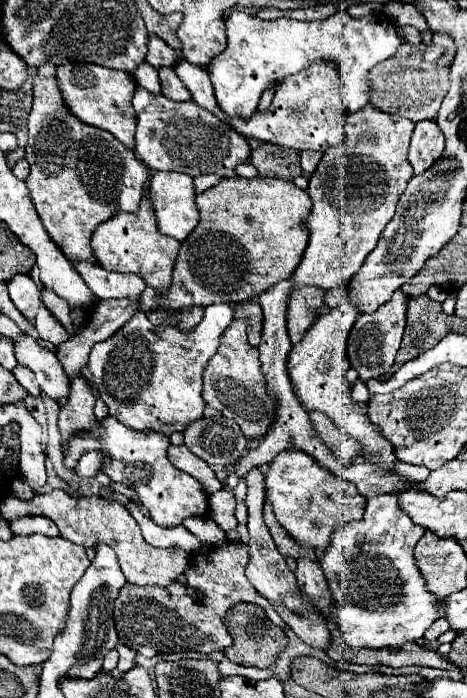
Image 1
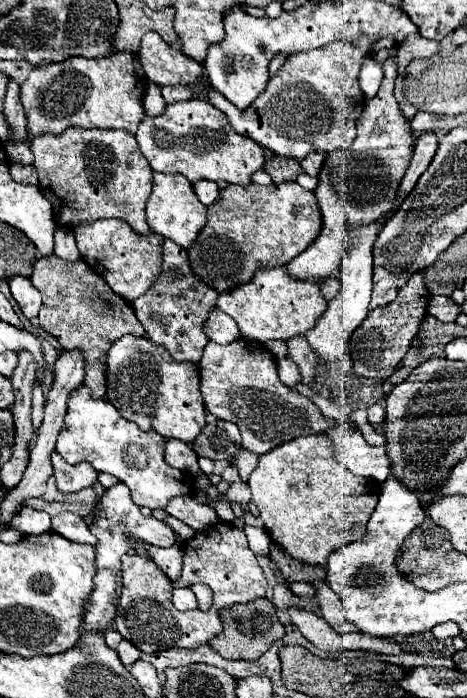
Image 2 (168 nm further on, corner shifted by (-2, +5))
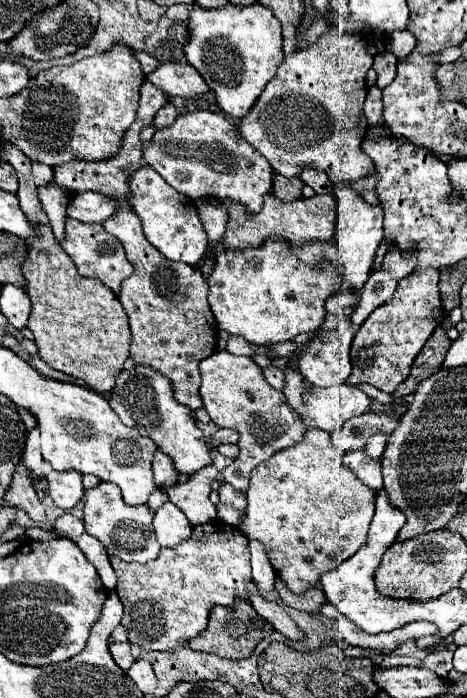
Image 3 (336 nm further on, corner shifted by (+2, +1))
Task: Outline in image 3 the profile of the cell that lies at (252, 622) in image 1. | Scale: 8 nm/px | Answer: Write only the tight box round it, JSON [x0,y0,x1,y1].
[188,600,274,658]

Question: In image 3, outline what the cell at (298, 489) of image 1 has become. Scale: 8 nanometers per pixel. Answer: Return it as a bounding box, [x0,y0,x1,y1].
[238,428,376,594]

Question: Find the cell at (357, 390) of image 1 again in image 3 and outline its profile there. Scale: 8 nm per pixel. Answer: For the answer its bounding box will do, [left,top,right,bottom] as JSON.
[366,432,386,458]

